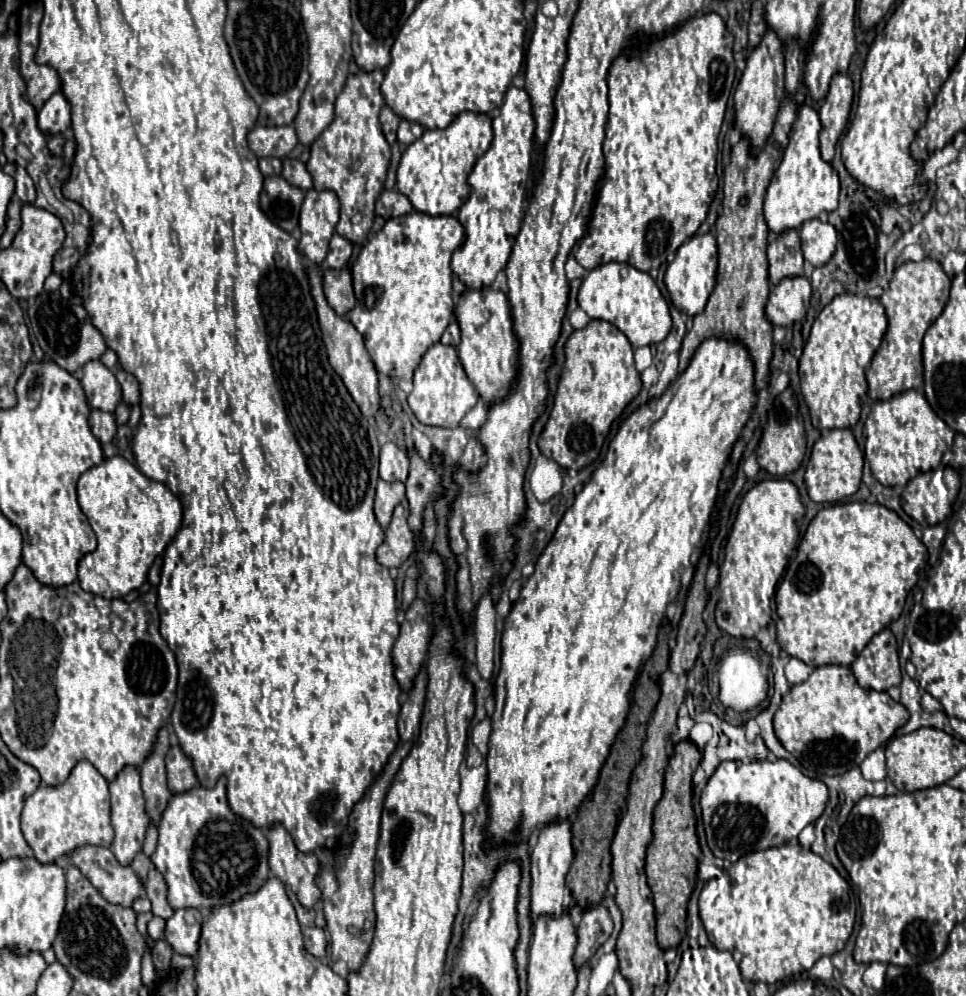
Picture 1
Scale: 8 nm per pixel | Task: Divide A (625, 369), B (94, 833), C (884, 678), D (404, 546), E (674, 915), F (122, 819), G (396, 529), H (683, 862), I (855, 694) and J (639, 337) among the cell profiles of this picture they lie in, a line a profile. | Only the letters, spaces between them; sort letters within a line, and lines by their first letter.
A
B
C
D G
E H
F
I
J

